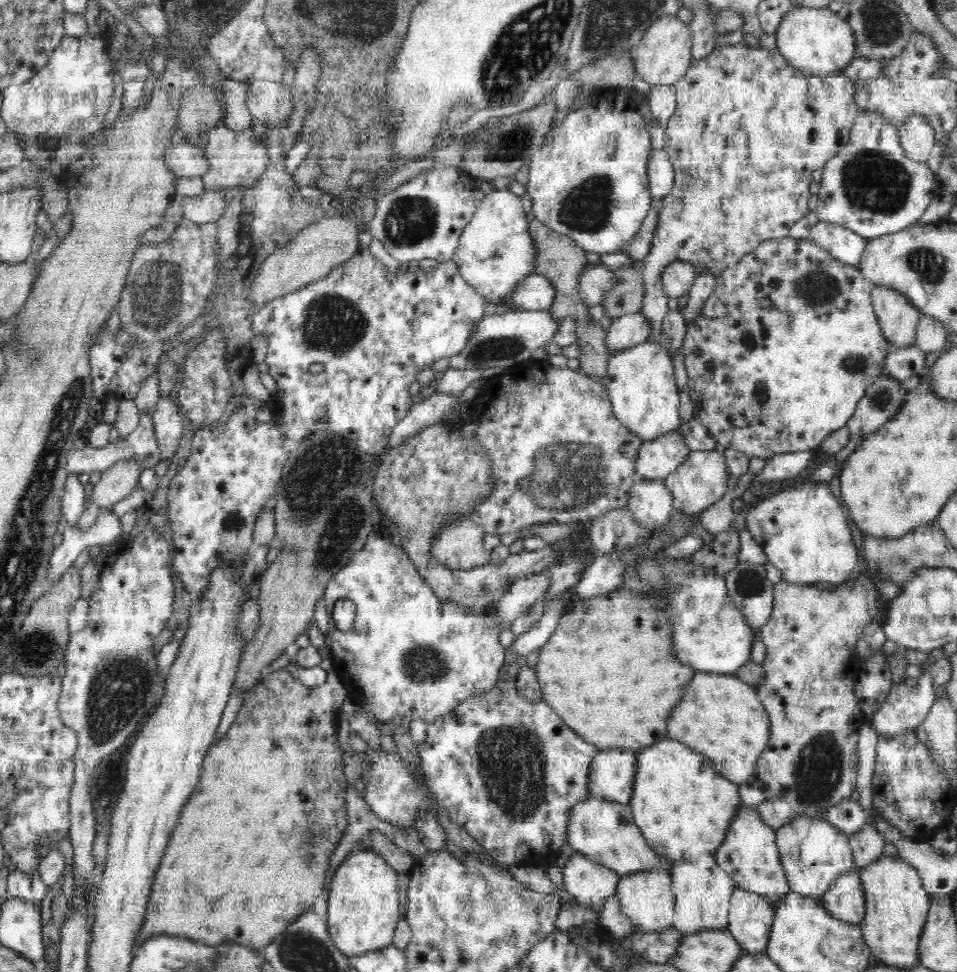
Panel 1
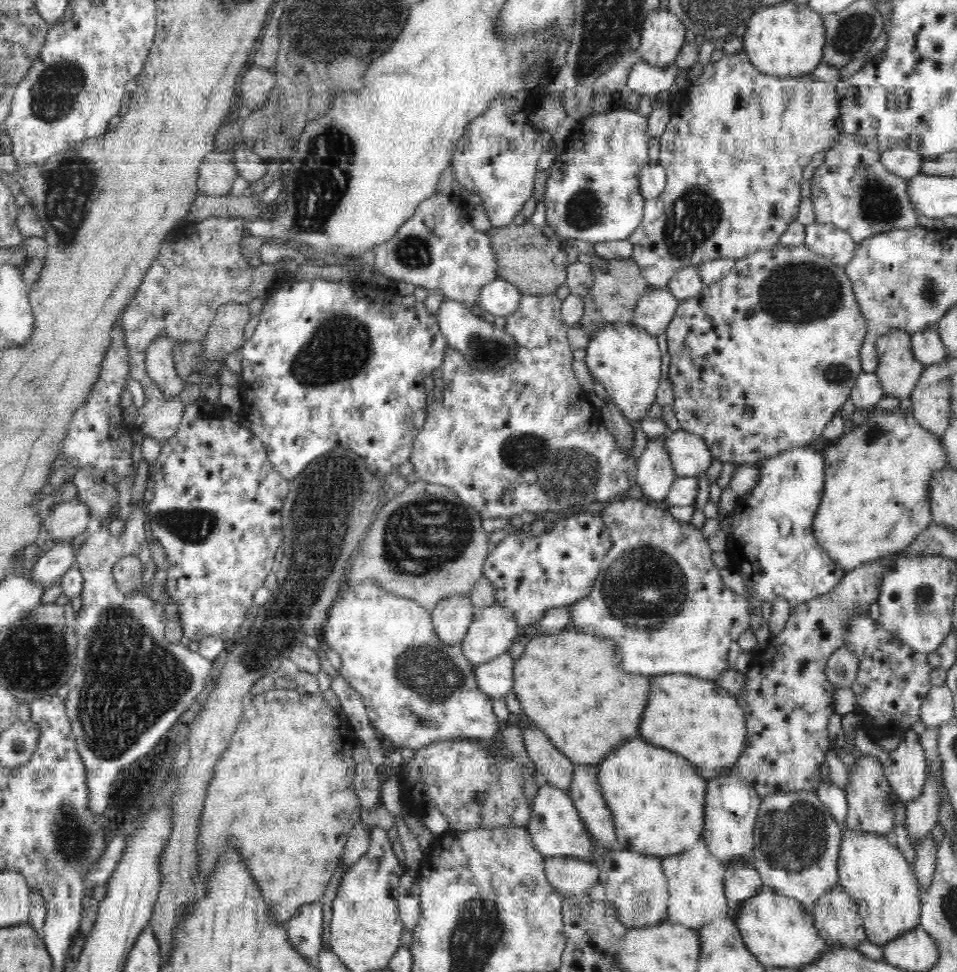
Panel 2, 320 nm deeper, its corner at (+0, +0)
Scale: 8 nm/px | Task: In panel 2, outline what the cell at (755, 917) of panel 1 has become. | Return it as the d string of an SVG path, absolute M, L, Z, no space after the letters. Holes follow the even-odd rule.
M738 861L726 865L725 870L725 896L732 920L739 917L746 900L756 897L764 884L760 873L752 864Z

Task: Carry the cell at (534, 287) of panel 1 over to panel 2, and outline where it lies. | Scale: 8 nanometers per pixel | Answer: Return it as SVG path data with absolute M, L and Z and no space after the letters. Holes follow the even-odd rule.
M496 278L480 288L475 310L478 313L489 312L494 316L506 317L518 308L522 295L512 283Z

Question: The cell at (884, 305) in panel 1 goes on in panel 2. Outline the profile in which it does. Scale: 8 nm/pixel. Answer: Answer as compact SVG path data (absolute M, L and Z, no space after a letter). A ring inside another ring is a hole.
M892 330L876 339L878 364L875 370L884 396L908 400L926 365L918 362L911 345L912 332Z

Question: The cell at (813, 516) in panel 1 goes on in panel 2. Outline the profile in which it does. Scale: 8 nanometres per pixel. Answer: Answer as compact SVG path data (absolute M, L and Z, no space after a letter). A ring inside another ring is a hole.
M809 446L796 447L777 454L775 457L758 461L755 465L759 468L757 485L742 503L737 503L732 510L733 521L725 552L730 557L731 566L737 568L744 577L746 587L748 587L746 595L752 604L759 606L764 602L772 603L776 598L784 598L792 610L802 602L808 602L812 598L830 592L845 574L838 563L834 562L823 548L820 548L813 534L812 523L825 485L823 454ZM782 516L792 524L792 530L788 536L780 534Z

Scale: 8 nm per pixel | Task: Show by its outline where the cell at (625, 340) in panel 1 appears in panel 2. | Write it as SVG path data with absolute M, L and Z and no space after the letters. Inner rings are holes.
M650 288L638 301L631 324L653 335L667 329L679 300L668 288Z

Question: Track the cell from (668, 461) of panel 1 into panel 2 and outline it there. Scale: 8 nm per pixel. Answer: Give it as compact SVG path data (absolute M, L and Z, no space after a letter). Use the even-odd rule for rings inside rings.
M680 428L666 438L666 451L678 477L698 477L708 470L713 460L711 450L701 436Z

